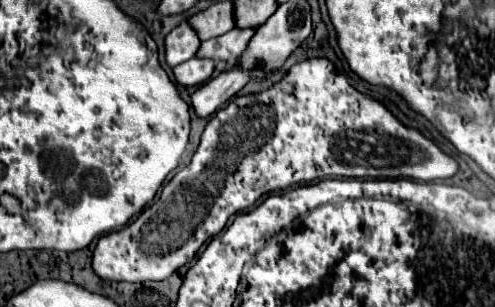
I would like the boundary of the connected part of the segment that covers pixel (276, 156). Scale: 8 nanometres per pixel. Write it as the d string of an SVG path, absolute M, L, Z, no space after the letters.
M310 58L310 60L304 60L304 62L298 62L292 66L292 70L284 76L284 80L280 80L278 84L274 84L272 88L260 92L260 94L248 94L248 96L240 96L240 98L234 98L230 100L228 106L220 108L218 114L214 114L206 128L204 128L204 134L202 134L202 142L198 146L198 150L194 152L192 156L192 162L190 166L186 166L184 170L180 170L162 190L162 196L158 198L158 202L154 202L152 206L144 208L140 212L140 216L130 222L128 226L124 226L122 230L116 230L116 232L110 232L106 236L102 236L98 240L98 246L94 250L94 258L92 258L92 266L94 266L94 272L100 276L100 278L106 278L106 280L126 280L126 282L146 282L146 280L166 280L168 276L172 276L178 268L182 268L184 264L192 262L196 252L200 250L200 246L216 236L228 222L230 216L238 214L238 212L244 212L248 210L250 206L256 204L256 200L268 192L276 192L276 190L284 190L284 188L290 188L294 184L308 184L308 182L314 182L314 180L320 180L324 176L344 176L344 178L414 178L414 180L444 180L444 178L450 178L458 172L458 164L452 156L444 154L432 140L424 138L418 130L412 130L412 128L404 128L380 102L376 102L374 98L370 96L364 96L360 92L356 92L346 76L338 76L332 62L328 58Z

